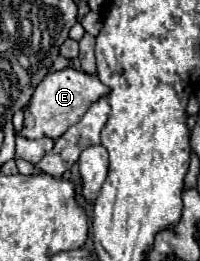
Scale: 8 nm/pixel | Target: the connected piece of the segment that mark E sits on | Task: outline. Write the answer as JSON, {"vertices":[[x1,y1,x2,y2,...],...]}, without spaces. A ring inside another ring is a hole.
{"vertices":[[62,69,62,71,48,73,40,81,40,85,34,89,34,95,30,99,30,105,24,117,24,127,20,129,20,133,26,139,40,139,40,137,56,139,72,123,78,123,84,111,88,111,88,107,104,95,108,95,108,87,104,87,96,75,84,75,82,71,76,71,76,69]]}

